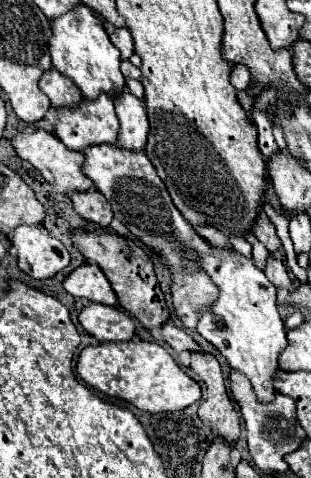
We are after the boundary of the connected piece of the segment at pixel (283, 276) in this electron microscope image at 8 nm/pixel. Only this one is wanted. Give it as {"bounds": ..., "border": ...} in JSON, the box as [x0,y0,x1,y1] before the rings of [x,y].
{"bounds":[264,254,294,292],"border":[[[270,254],[268,260],[266,260],[264,272],[266,272],[266,276],[268,276],[276,286],[294,292],[294,284],[292,284],[292,280],[290,280],[288,274],[286,274],[286,266],[284,266],[280,260],[276,260],[272,254]]]}

